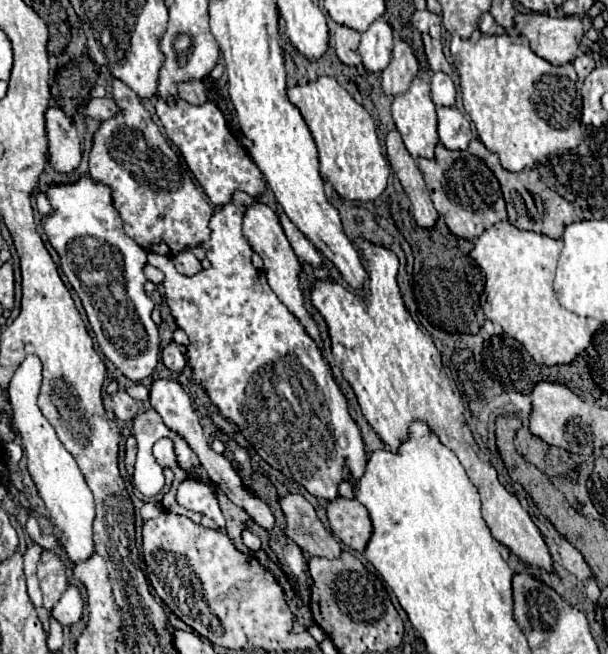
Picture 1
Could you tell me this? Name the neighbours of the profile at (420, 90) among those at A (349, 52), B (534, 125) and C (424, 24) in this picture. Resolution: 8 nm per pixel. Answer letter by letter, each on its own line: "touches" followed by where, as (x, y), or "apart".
A: apart
B: apart
C: apart

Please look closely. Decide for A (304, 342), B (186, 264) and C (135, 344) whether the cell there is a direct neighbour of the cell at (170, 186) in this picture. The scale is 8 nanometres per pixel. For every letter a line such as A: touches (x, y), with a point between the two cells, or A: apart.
A: touches (208, 228)
B: touches (179, 251)
C: touches (118, 213)

